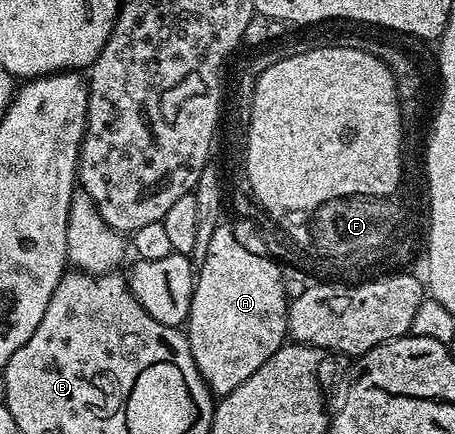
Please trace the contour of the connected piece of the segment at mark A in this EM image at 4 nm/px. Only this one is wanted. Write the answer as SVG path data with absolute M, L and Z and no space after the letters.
M220 223L217 231L213 231L213 239L209 239L209 251L205 251L205 259L197 269L185 332L199 373L216 398L229 395L229 391L241 387L241 383L245 383L245 379L249 379L249 375L253 375L253 371L257 371L261 363L265 363L265 359L272 357L289 337L289 293L287 297L286 291L283 290L280 266L270 256L259 253L254 253L249 246L242 245L238 235L227 223Z

